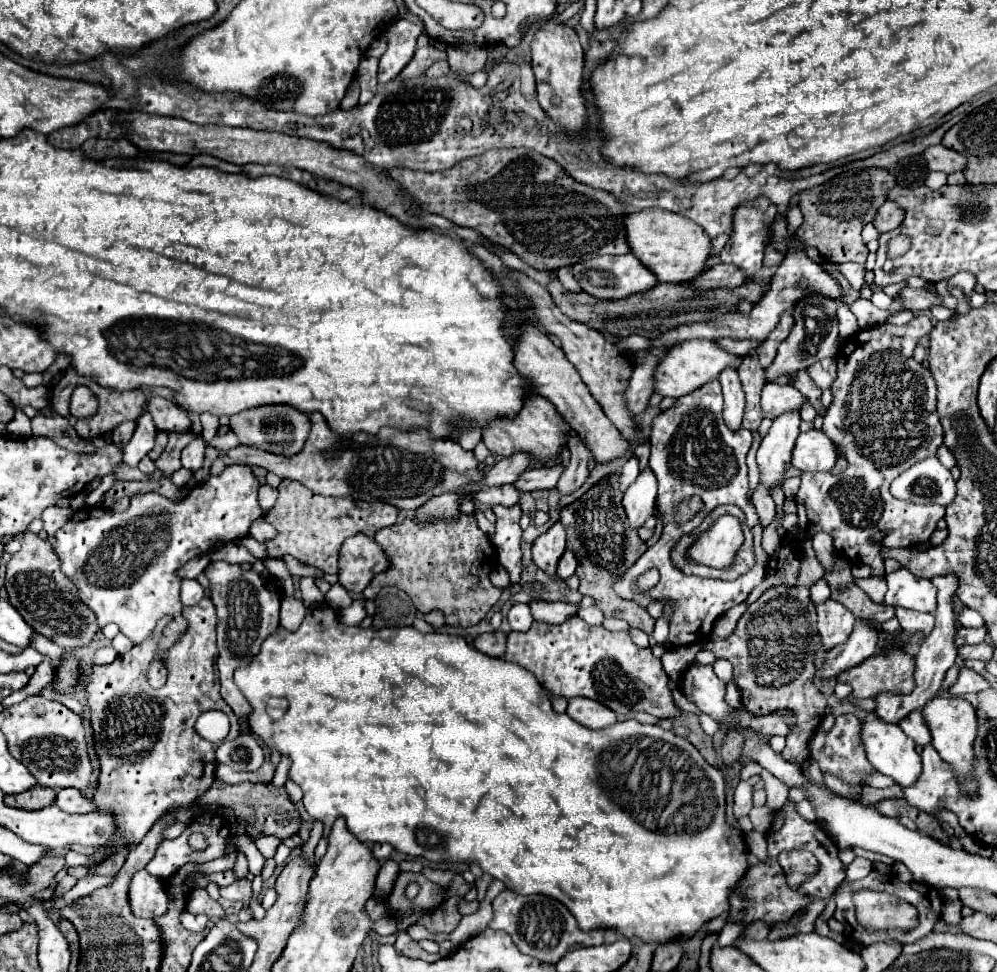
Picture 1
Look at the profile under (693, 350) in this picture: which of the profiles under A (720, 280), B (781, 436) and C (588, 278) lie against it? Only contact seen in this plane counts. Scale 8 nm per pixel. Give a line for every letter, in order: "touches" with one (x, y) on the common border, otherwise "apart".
A: apart
B: apart
C: apart

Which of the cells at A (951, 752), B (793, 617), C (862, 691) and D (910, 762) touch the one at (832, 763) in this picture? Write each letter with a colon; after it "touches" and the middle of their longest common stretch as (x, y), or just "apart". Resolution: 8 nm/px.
A: apart
B: touches (809, 741)
C: apart
D: touches (862, 747)

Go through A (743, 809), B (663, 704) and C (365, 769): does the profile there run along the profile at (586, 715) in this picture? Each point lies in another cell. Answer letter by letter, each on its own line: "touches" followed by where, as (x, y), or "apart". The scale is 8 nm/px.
A: apart
B: touches (595, 700)
C: touches (587, 726)

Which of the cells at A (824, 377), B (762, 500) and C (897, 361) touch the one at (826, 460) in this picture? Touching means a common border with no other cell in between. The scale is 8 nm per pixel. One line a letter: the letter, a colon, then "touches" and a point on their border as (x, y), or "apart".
A: apart
B: apart
C: touches (831, 440)

